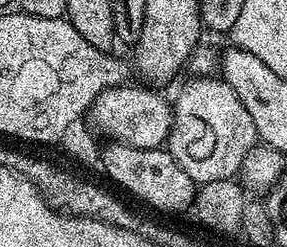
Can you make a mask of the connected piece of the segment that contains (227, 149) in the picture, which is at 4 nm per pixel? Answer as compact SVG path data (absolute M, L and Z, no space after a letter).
M203 76L190 81L190 84L182 86L177 101L174 99L171 104L173 125L169 131L167 150L173 155L175 162L179 162L183 170L187 170L194 185L200 186L216 180L234 179L244 169L245 160L253 153L253 149L258 147L255 122L251 120L251 114L247 114L247 106L239 102L235 90L231 90L231 86L224 78Z

